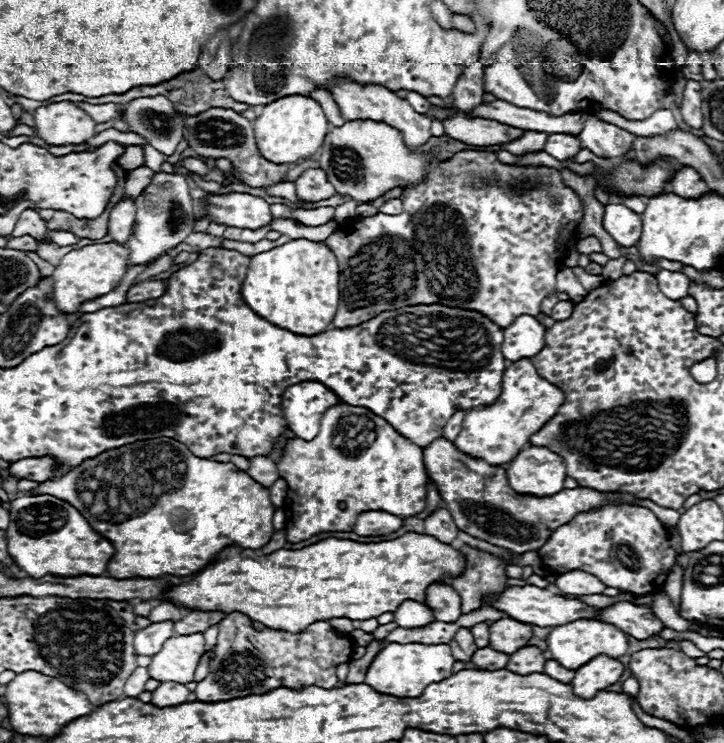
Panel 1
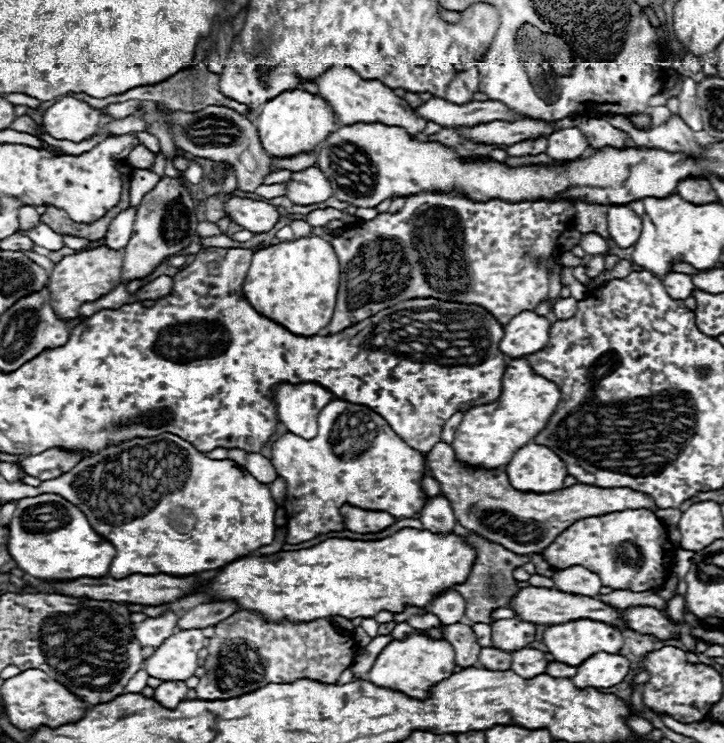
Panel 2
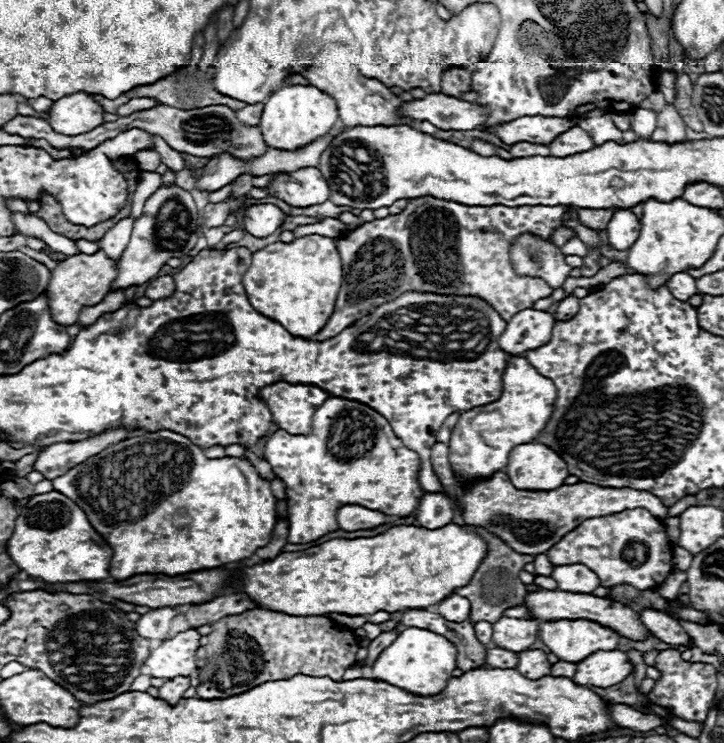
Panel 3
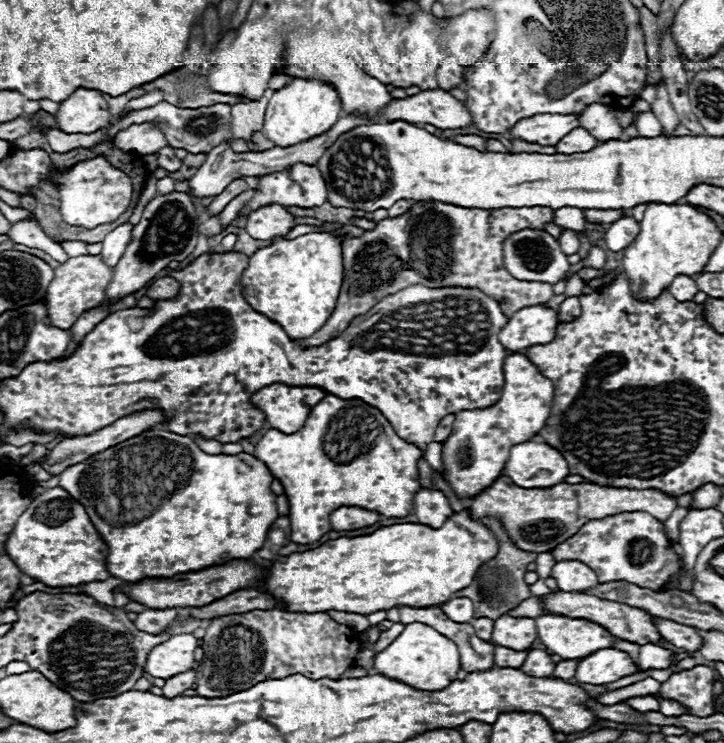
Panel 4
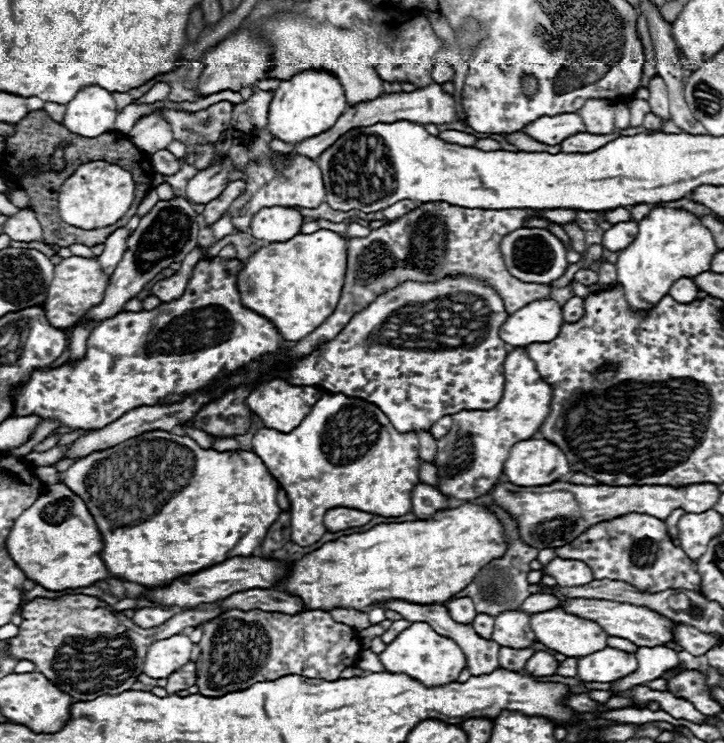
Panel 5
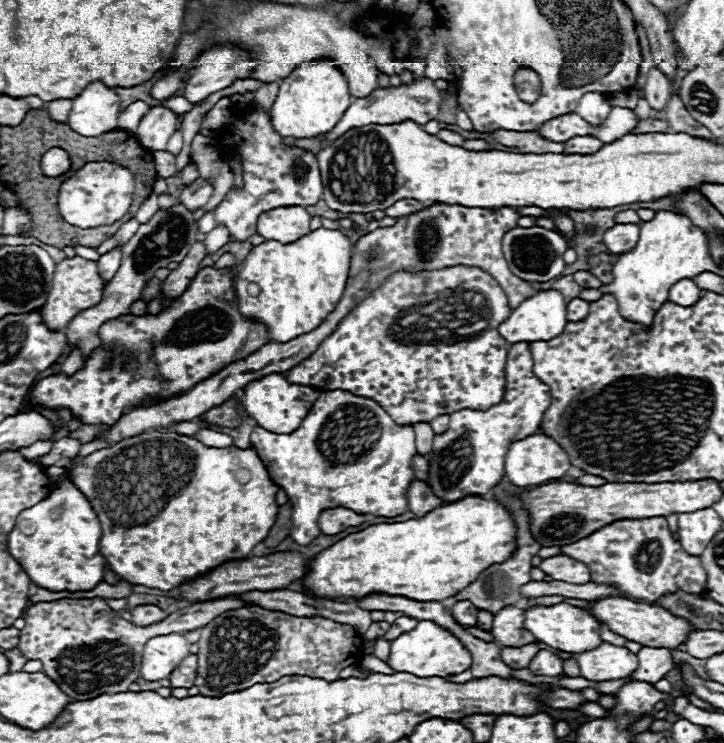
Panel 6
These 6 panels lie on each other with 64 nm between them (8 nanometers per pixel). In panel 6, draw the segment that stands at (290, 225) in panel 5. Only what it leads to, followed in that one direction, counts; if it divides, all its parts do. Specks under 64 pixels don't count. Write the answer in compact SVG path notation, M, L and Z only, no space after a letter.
M302 206L274 208L258 218L258 234L282 244L296 242L310 232L310 220L312 216Z

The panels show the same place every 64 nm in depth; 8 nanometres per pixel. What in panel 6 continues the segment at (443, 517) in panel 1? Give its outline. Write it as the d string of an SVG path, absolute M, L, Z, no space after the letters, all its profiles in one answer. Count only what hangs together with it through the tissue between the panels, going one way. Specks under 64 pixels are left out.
M412 480L412 484L408 486L408 492L406 492L406 498L408 498L408 510L414 512L416 516L424 516L426 512L430 512L442 504L442 500L438 500L432 494L430 486L424 480Z

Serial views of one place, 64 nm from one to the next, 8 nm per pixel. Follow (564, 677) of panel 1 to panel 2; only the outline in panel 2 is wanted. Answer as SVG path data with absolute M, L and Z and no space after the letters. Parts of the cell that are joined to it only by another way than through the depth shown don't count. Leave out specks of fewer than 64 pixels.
M550 662L546 668L546 674L554 678L572 678L576 674L576 666L568 666L562 662Z

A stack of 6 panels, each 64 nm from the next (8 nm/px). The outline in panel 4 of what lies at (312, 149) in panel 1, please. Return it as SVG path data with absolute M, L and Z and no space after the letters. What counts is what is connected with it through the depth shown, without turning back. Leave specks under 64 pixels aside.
M294 78L290 84L286 84L284 88L276 90L270 96L262 134L268 140L276 142L278 146L288 148L290 144L310 140L330 130L336 124L340 112L342 112L342 102L332 84L320 80L308 80L308 78Z

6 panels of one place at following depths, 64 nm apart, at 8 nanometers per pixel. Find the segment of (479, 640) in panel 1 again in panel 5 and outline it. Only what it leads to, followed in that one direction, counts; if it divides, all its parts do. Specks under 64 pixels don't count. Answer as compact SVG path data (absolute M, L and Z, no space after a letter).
M478 614L476 618L474 618L474 622L472 622L472 628L476 630L476 634L478 636L482 636L482 638L490 638L492 636L492 628L494 628L494 616L490 616L490 614Z

